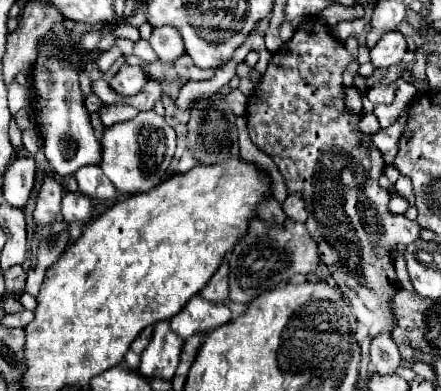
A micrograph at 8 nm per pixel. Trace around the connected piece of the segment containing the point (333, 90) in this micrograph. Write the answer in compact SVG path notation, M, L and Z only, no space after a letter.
M309 17L291 37L289 43L285 43L277 53L273 53L269 65L267 65L267 71L261 75L261 81L257 83L257 87L253 89L251 97L247 99L247 109L245 109L245 117L247 117L247 129L249 129L249 135L251 135L251 141L263 149L267 155L273 157L275 165L279 167L283 179L285 179L285 185L287 185L287 193L293 195L293 193L301 193L303 199L305 199L305 209L309 213L307 217L307 231L311 233L311 239L315 239L317 247L319 247L319 257L321 261L329 267L339 291L343 293L343 297L351 303L353 307L353 313L357 315L359 323L367 325L369 329L369 337L375 339L379 333L393 333L395 329L395 315L391 311L391 295L395 295L395 291L399 291L399 281L397 281L397 275L395 275L395 265L393 265L393 257L391 257L391 251L393 247L397 247L399 243L413 243L419 239L419 233L421 233L421 227L417 221L409 221L405 215L397 215L397 213L391 213L389 211L389 201L391 201L391 195L387 189L383 189L379 185L379 177L383 175L385 171L385 161L383 161L383 155L381 151L373 145L371 141L371 135L363 133L359 129L359 121L361 121L361 115L357 113L349 113L347 107L345 107L345 85L343 85L343 71L347 69L347 65L353 61L353 55L347 51L347 47L343 45L343 41L339 41L335 35L333 35L333 29L329 29L319 17Z

